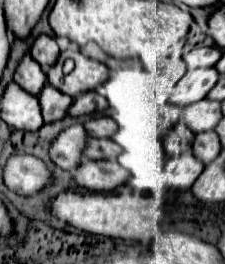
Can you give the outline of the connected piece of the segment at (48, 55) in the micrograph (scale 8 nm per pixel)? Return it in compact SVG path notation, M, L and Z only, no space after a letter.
M40 34L34 40L34 44L30 48L30 54L40 62L42 68L46 68L46 66L52 66L54 64L54 58L58 58L60 48L58 48L58 44L56 44L54 38L50 38L46 34Z

